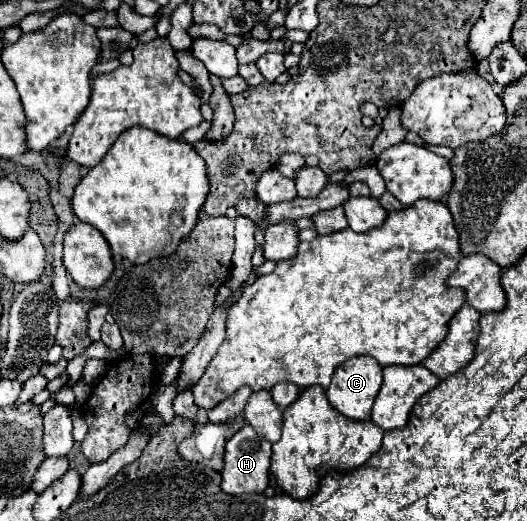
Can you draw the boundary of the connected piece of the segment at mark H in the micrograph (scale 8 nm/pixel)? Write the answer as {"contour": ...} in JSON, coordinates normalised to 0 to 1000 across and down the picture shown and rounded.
{"contour":[[[465,814],[427,856],[427,894],[419,902],[419,940],[431,948],[495,948],[510,929],[510,883],[514,883],[514,848],[495,845],[484,825]]]}

